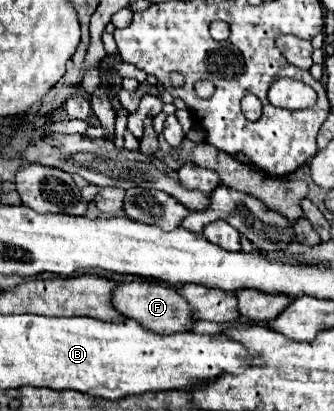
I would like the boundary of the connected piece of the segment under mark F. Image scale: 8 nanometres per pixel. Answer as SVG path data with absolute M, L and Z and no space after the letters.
M122 282L112 296L112 304L126 318L138 320L142 326L156 330L158 334L174 334L174 332L190 332L196 318L192 318L192 306L184 304L180 294L176 294L174 286L154 284L154 282Z

